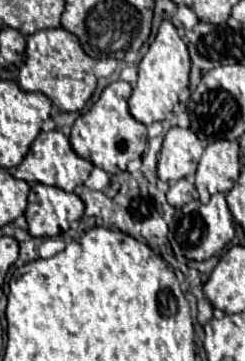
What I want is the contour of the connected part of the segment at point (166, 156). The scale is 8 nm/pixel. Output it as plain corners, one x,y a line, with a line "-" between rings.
175,126
165,134
157,160
157,176
163,182
195,176
201,154
203,144
195,136
195,132

